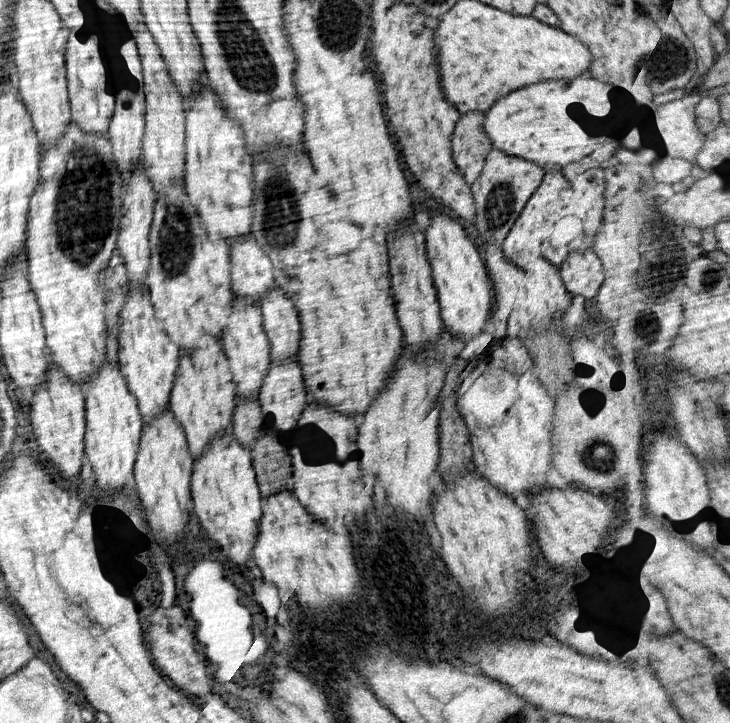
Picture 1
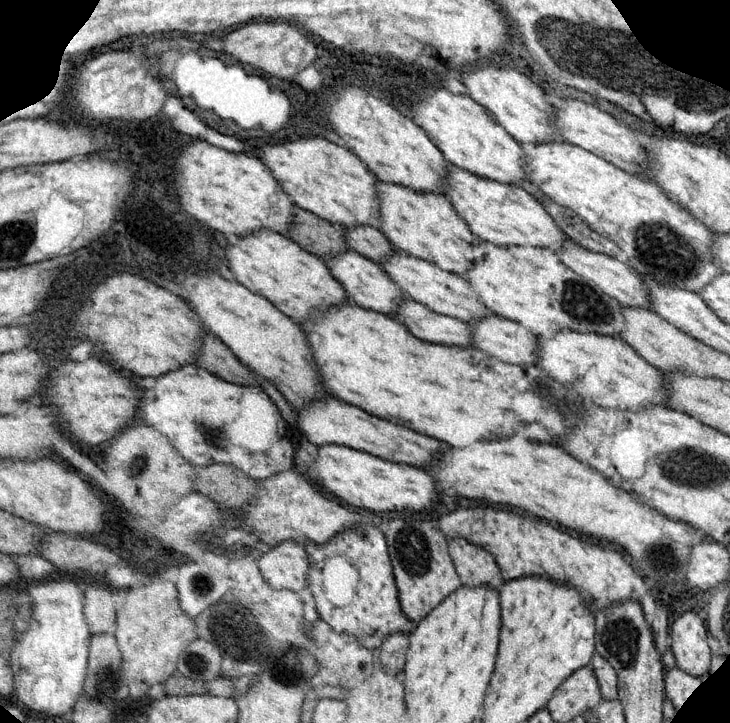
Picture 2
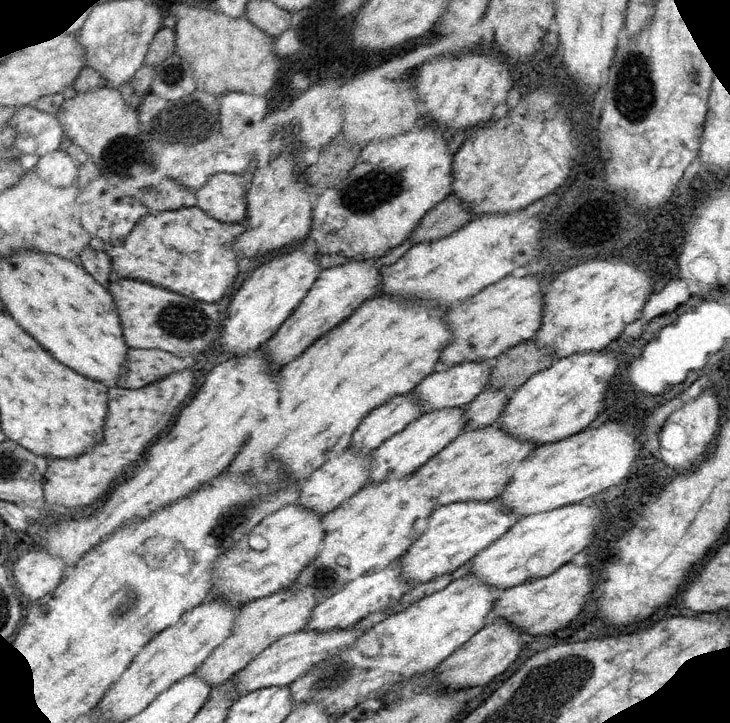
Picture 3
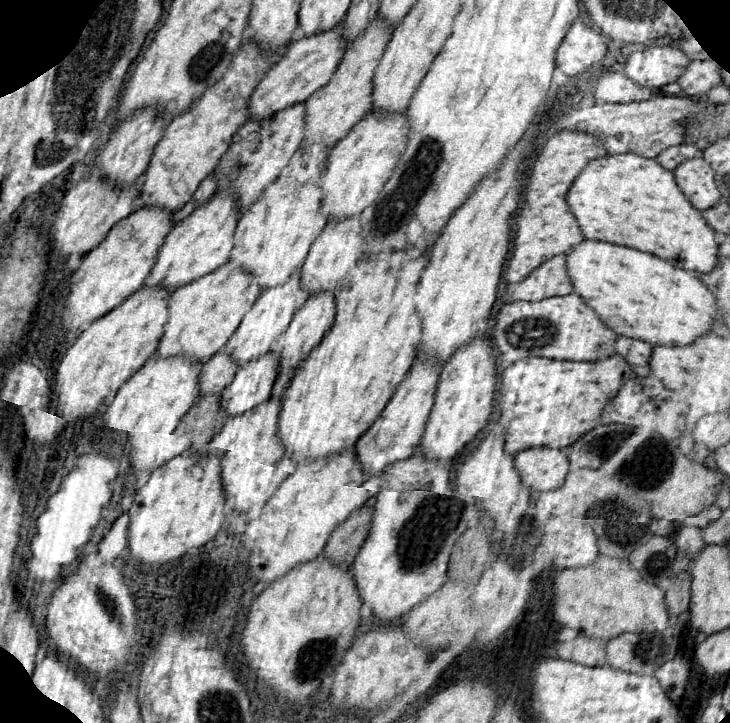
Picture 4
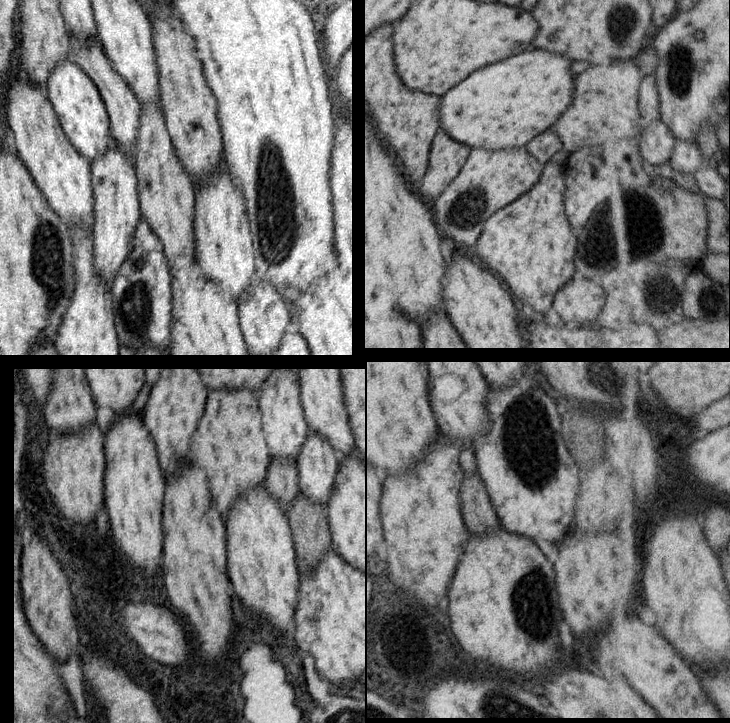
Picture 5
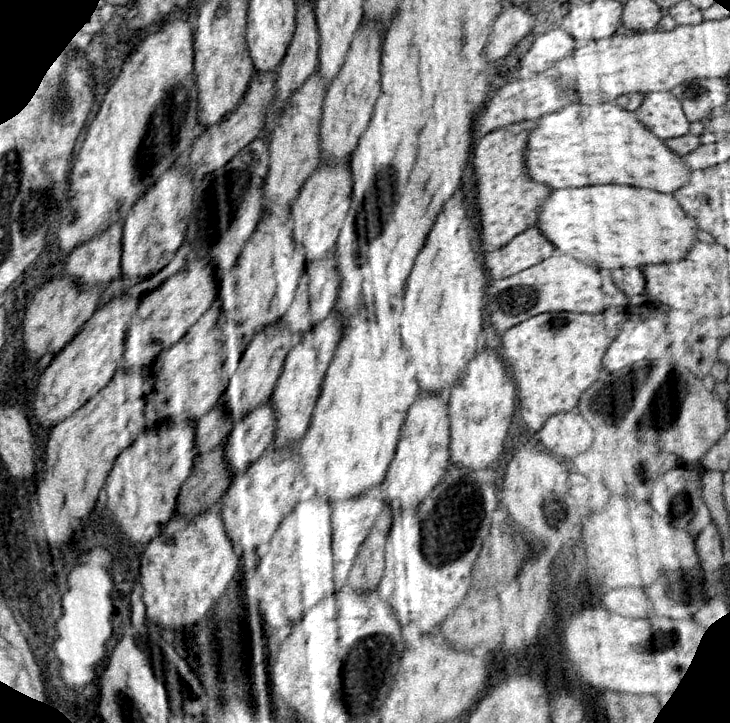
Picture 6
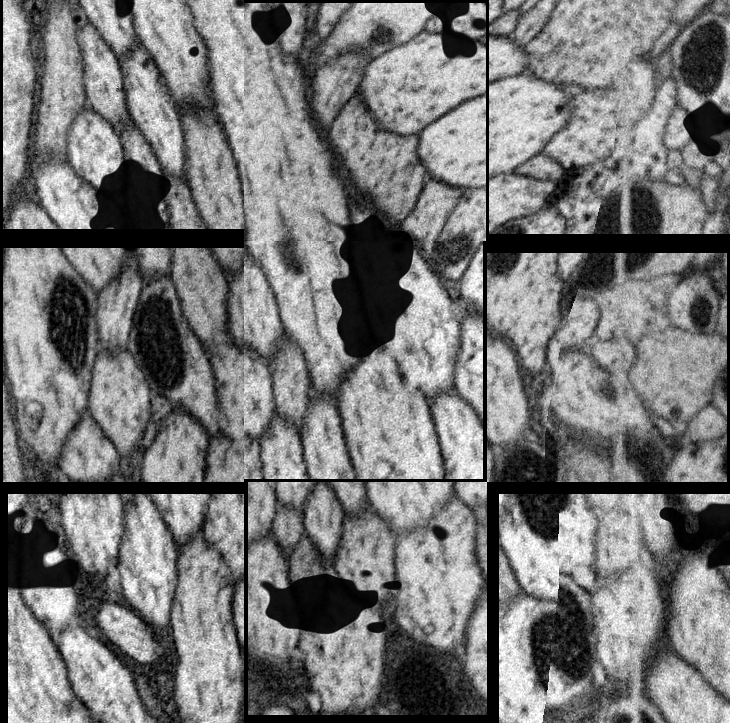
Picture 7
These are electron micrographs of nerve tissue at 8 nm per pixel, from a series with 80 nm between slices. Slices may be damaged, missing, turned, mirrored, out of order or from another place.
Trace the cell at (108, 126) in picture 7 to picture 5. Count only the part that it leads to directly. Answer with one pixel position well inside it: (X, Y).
(76, 100)

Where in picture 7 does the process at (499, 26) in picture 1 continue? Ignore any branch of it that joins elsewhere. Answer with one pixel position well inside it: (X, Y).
(409, 87)

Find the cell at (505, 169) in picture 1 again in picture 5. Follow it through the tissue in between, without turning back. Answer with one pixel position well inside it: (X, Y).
(491, 179)

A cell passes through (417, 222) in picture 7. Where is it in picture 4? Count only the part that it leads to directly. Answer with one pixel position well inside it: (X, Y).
(550, 279)

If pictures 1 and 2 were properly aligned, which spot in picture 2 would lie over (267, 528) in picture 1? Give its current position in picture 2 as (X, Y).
(287, 197)

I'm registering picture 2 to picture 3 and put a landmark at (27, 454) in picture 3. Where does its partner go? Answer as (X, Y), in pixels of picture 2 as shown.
(600, 622)

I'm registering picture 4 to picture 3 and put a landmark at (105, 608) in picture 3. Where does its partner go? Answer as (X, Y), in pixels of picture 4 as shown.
(510, 37)

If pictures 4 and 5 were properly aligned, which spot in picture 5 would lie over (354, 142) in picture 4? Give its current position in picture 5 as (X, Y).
(200, 198)

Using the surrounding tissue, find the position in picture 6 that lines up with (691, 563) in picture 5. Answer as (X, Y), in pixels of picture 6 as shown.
(530, 712)

